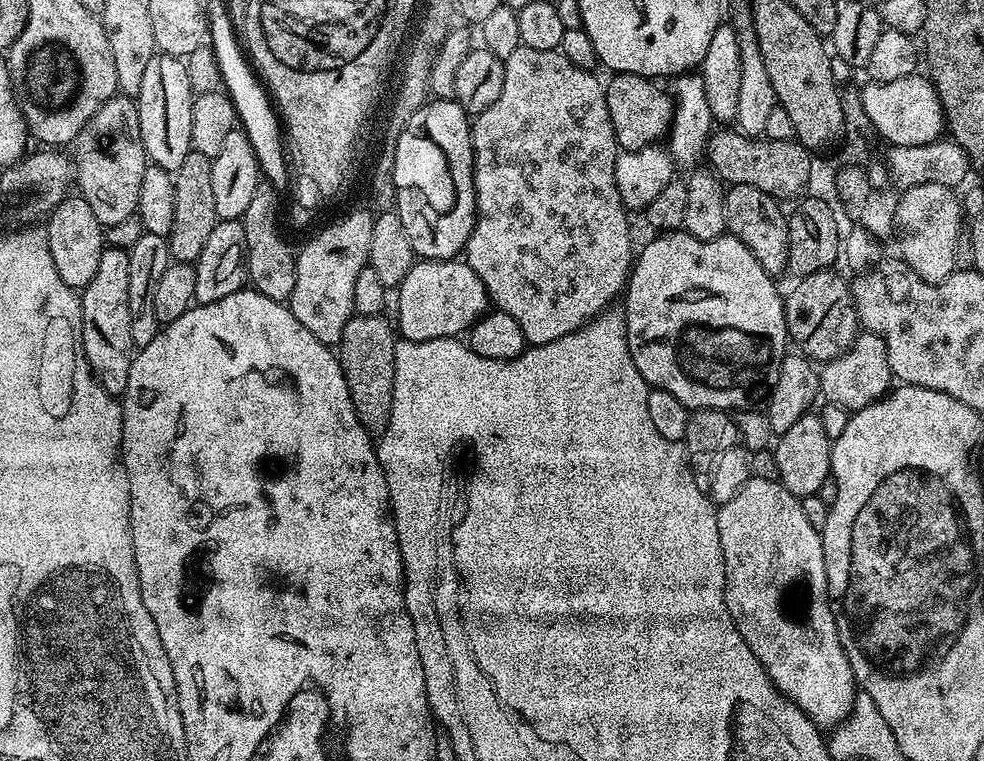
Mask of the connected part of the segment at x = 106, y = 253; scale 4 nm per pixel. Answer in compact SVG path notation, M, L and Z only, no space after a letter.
M105 246L102 250L102 258L98 258L98 271L82 289L80 305L82 306L84 356L88 359L88 367L96 375L96 381L111 396L123 397L130 378L130 366L134 355L132 339L130 338L130 258L128 257L128 249Z

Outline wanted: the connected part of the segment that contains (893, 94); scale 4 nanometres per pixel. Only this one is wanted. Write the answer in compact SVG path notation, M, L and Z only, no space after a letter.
M913 74L893 80L868 82L868 85L861 87L859 91L871 127L875 134L877 132L882 139L889 140L887 143L891 147L926 146L941 139L946 128L944 111L936 87L927 75Z

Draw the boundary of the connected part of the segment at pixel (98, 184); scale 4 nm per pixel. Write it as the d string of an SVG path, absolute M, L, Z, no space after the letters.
M117 94L107 100L76 135L70 156L74 161L74 184L80 187L78 195L90 202L94 218L105 229L137 215L138 190L150 161L140 133L140 110L133 97Z

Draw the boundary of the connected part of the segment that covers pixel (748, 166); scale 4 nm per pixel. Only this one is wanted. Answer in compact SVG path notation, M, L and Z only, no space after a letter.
M716 130L708 140L706 164L725 185L745 184L771 196L785 198L784 196L799 197L799 192L807 186L808 179L812 176L810 157L809 150L795 138L769 140L745 136L736 130Z

